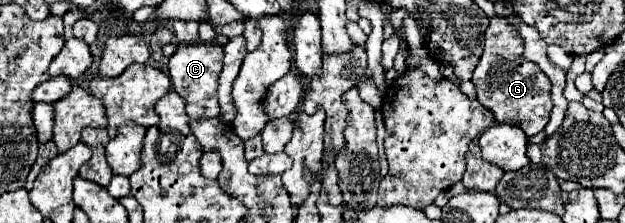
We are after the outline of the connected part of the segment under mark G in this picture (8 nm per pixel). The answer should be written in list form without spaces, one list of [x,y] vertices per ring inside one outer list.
[[[491,18],[485,32],[485,52],[473,72],[473,84],[477,88],[477,100],[495,114],[499,124],[519,124],[531,138],[545,128],[551,114],[551,82],[543,70],[523,58],[523,38],[517,28],[505,18]]]

